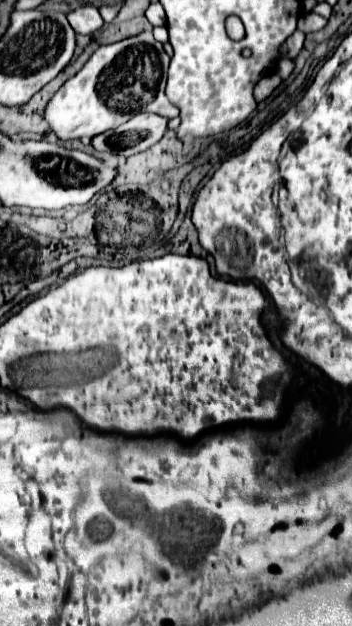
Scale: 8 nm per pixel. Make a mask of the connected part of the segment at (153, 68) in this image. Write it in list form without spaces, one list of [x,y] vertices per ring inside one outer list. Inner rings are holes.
[[[150,31],[112,45],[100,45],[86,61],[86,65],[74,77],[70,77],[52,97],[46,107],[46,121],[58,139],[64,141],[100,135],[126,123],[140,111],[174,119],[178,117],[178,111],[164,95],[168,63],[170,57]]]

